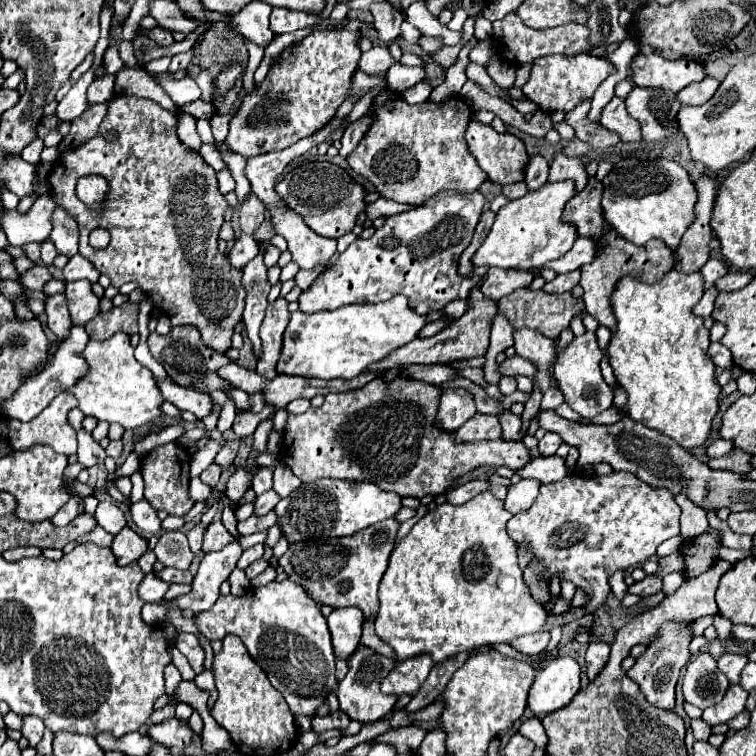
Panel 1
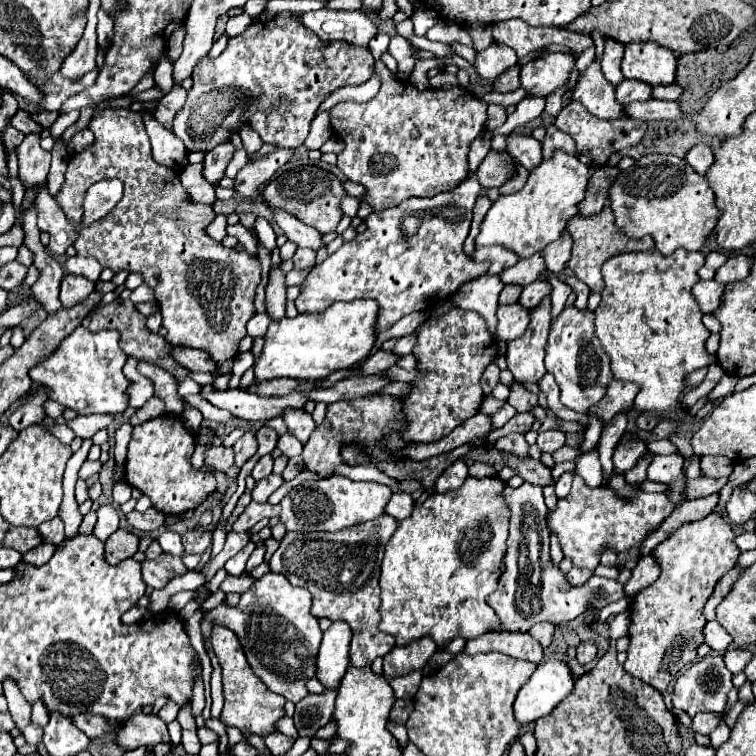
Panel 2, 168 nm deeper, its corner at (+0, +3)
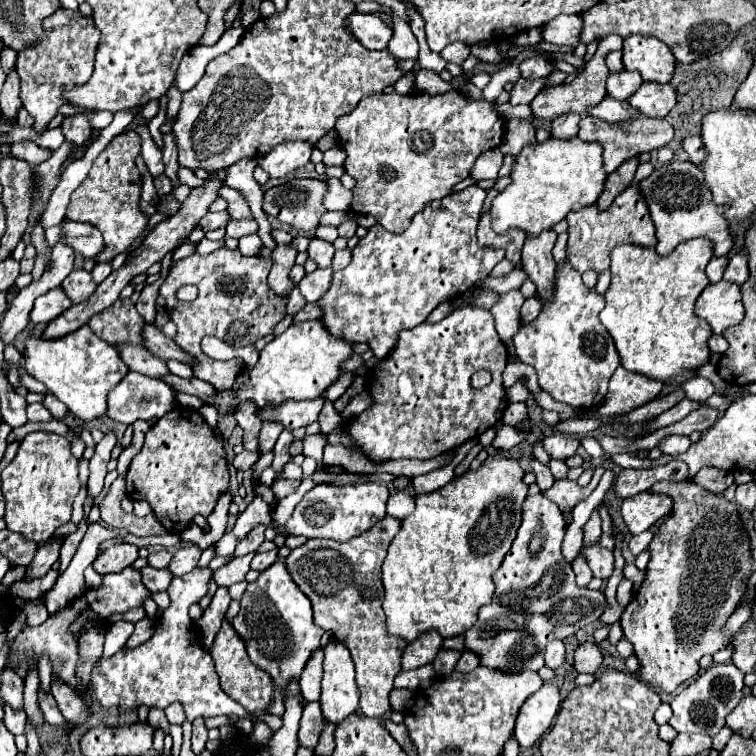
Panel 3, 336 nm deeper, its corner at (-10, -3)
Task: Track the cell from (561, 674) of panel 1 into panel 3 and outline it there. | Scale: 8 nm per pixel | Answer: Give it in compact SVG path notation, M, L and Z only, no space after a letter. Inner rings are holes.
M546 682L536 694L532 694L520 708L516 718L516 740L520 746L534 746L552 726L560 708L560 690L556 684Z

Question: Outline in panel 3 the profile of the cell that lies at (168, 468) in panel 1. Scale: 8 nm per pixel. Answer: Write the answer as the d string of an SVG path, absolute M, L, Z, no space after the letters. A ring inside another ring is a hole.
M178 406L164 418L158 418L146 432L142 450L132 458L126 472L126 496L150 504L154 516L170 534L188 528L196 514L208 518L216 498L228 488L228 454L224 442L214 436L200 412Z

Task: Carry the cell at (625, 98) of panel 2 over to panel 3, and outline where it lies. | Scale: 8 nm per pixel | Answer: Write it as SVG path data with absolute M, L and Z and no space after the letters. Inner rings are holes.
M620 70L620 72L608 72L608 80L606 80L606 90L612 98L616 100L624 100L628 98L628 94L632 94L632 90L636 90L636 86L640 86L642 78L638 72L630 72L630 70Z

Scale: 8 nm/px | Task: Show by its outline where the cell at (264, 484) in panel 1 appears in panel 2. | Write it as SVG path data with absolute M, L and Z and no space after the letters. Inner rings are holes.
M266 454L266 456L262 456L260 458L260 462L256 464L256 468L252 470L252 478L256 480L256 482L260 482L260 480L264 480L266 476L270 476L272 474L272 456L270 454Z

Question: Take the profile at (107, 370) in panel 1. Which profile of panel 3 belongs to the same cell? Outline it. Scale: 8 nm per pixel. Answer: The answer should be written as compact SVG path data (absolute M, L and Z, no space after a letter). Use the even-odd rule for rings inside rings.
M82 326L62 338L42 338L42 336L28 336L24 356L24 370L48 386L52 394L62 400L72 414L80 420L92 420L106 414L106 394L116 382L128 374L128 366L120 358L118 350L98 338L90 326Z

